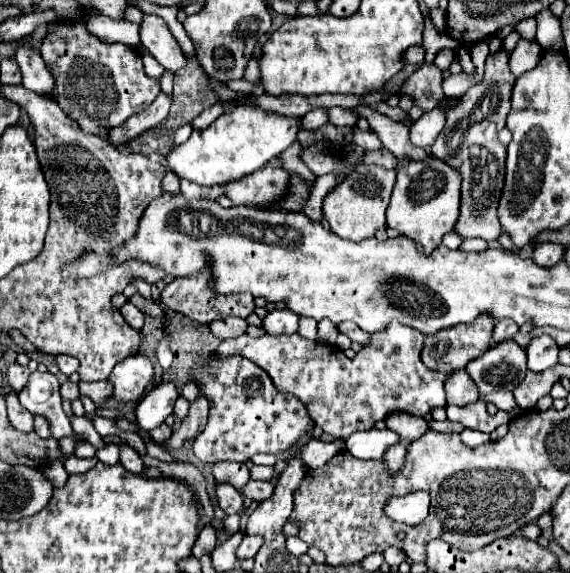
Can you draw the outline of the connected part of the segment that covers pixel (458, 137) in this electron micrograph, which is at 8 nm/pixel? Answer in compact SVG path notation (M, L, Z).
M504 47L490 53L484 67L484 81L470 87L446 113L446 125L432 145L432 155L456 167L462 175L462 207L456 231L464 239L482 237L484 241L494 241L502 233L496 207L504 185L506 147L498 141L498 131L506 125L506 117L510 113L510 93L514 81L516 77L508 67L508 53Z

